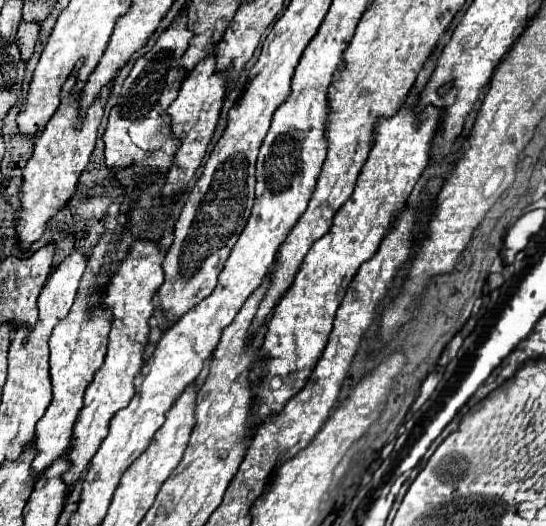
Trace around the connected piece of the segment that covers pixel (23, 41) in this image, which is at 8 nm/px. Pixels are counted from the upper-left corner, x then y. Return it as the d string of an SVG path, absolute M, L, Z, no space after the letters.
M20 23L18 33L16 33L16 45L20 47L22 59L28 61L34 53L34 45L38 41L38 31L40 31L40 23Z

